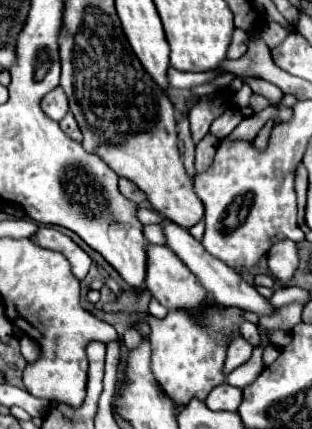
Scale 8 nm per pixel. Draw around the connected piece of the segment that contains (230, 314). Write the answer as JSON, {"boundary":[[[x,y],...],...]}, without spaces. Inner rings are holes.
{"boundary":[[[210,306],[198,320],[192,320],[186,312],[170,310],[164,320],[150,318],[150,344],[152,344],[152,374],[156,382],[162,386],[166,396],[174,400],[174,404],[188,404],[192,398],[204,400],[208,392],[222,384],[226,378],[222,374],[222,366],[226,360],[228,344],[240,336],[238,322],[242,320],[240,308],[222,308]]]}

